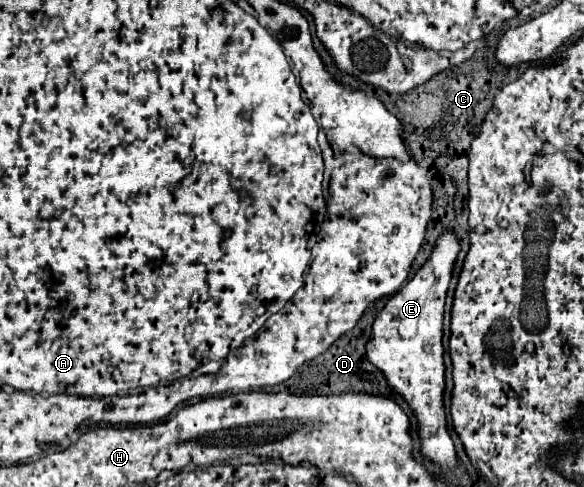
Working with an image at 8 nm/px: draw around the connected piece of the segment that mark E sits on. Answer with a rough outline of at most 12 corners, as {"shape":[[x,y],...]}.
{"shape":[[453,230],[375,318],[367,360],[457,464],[443,408]]}

